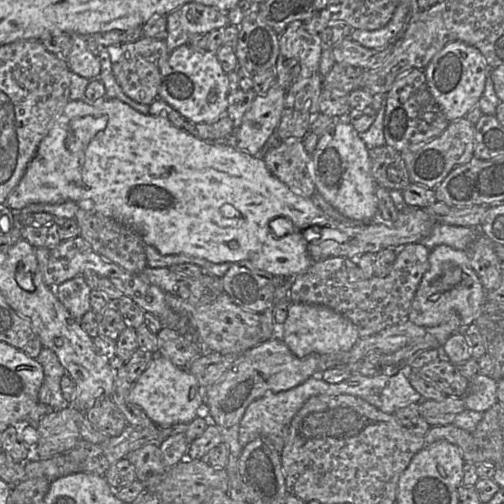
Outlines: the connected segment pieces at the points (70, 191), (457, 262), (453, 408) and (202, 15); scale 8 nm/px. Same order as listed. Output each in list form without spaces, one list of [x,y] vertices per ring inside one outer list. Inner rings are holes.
[[[105,98],[94,103],[88,103],[85,100],[70,100],[61,116],[54,122],[48,134],[41,141],[35,157],[28,165],[20,182],[8,195],[5,205],[13,211],[19,211],[33,203],[59,204],[70,200],[76,202],[81,208],[100,212],[132,228],[141,235],[146,245],[155,247],[162,255],[185,254],[216,264],[250,261],[258,269],[269,272],[276,277],[287,279],[293,279],[304,273],[314,263],[307,251],[308,241],[305,239],[303,231],[316,226],[318,222],[327,217],[321,208],[314,204],[312,198],[294,194],[285,183],[272,175],[262,156],[251,156],[231,145],[216,144],[212,141],[198,139],[185,130],[175,127],[166,118],[141,114],[129,105],[114,98]],[[277,217],[288,218],[297,231],[283,237],[275,236],[269,223]]]
[[[439,245],[429,253],[429,269],[423,275],[411,303],[408,320],[422,327],[443,324],[453,312],[457,313],[463,330],[477,318],[481,306],[486,302],[486,291],[471,267],[466,251]]]
[[[445,397],[442,401],[422,400],[419,415],[431,426],[452,424],[455,417],[466,409],[462,397]]]
[[[189,2],[172,11],[167,16],[167,50],[189,44],[199,34],[209,34],[213,30],[230,25],[228,12],[196,2]]]

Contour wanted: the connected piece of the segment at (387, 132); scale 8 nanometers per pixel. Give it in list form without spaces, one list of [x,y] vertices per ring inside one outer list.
[[[414,68],[397,78],[391,90],[387,93],[386,109],[384,114],[384,137],[386,145],[402,152],[440,136],[449,121],[431,95],[425,72]]]

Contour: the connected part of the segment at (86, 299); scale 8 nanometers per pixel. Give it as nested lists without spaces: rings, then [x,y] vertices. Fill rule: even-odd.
[[[77,276],[57,286],[57,297],[79,322],[84,314],[91,309],[91,291],[83,276]]]

